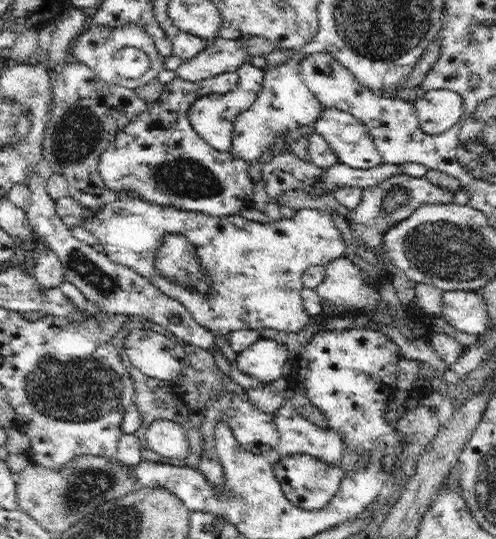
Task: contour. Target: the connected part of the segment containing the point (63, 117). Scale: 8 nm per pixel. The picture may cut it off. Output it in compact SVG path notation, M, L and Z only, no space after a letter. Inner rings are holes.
M77 61L62 63L53 74L51 117L44 132L42 161L37 167L46 179L52 173L63 175L69 185L68 195L83 205L87 212L97 212L104 205L120 198L134 197L135 193L129 191L106 189L97 165L103 151L111 147L116 134L136 115L148 109L146 100L138 98L133 89L126 87L122 89L122 95L110 95L114 105L108 95L87 94L93 88L90 86L93 78L93 71Z

